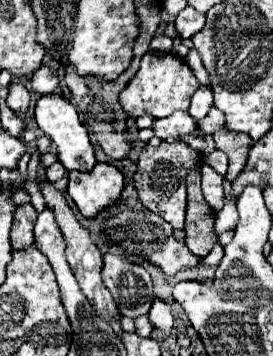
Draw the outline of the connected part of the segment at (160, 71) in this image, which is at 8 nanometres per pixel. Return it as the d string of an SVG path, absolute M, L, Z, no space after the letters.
M148 51L142 57L138 73L130 79L128 87L120 91L120 105L124 107L124 113L130 117L140 115L152 115L156 119L168 117L174 111L188 111L192 93L200 87L198 79L192 75L192 69L184 59L180 59L172 51Z

